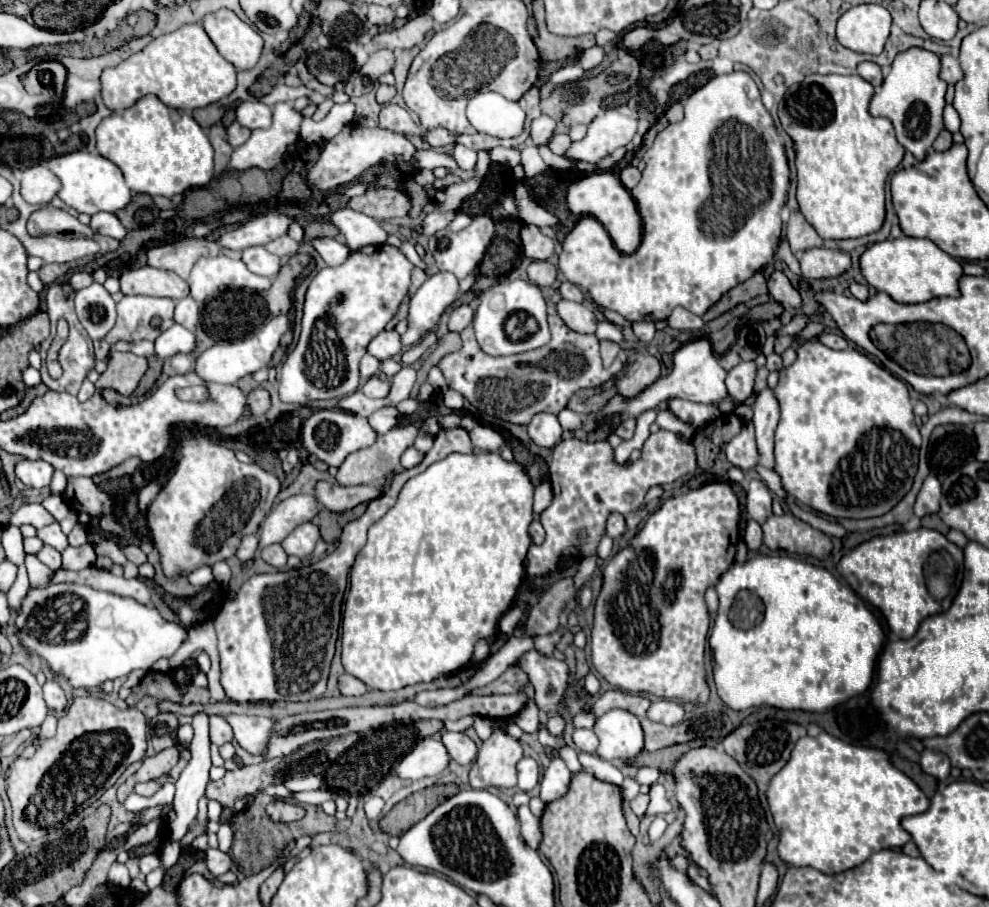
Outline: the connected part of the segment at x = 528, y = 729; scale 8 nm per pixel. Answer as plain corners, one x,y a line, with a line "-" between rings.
526,683
526,685
524,685
524,691
526,691
526,695
528,695
528,703
526,703
524,711
520,711
520,713
514,717
514,721
516,721
516,725
518,725
524,733
536,733
540,723
538,723
538,707
536,707
536,703
534,703
534,687
532,687
530,683

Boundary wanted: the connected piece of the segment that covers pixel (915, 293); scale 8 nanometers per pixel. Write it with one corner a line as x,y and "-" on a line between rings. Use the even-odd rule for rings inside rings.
898,237
870,245
860,255
860,273
870,287
888,293
896,303
924,303
942,295
956,297
962,265
930,239

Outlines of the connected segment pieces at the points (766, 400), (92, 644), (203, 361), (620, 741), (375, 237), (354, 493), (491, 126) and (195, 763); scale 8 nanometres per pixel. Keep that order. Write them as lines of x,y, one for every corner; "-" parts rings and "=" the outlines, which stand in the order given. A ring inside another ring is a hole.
766,387
758,393
758,399
754,403
752,423
756,427
760,465
764,465
768,469
774,467
774,431
776,431
778,419
780,419
780,407
776,403
774,391
770,387
=
86,585
30,589
18,613
16,625
20,629
22,645
32,655
42,657
50,665
50,669
54,673
62,673
70,681
70,685
86,687
86,689
96,689
106,679
126,677
136,669
148,669
152,667
152,663
156,663
162,657
168,659
178,650
188,635
188,629
180,621
164,621
154,607
146,607
134,599
118,597
106,591
94,591
92,587
86,587
-
50,591
76,591
76,597
88,603
88,631
84,631
84,639
76,639
76,643
62,641
58,645
52,645
48,641
40,643
40,639
26,629
28,617
34,611
42,609
44,599
48,599
=
278,315
266,320
259,325
260,329
256,329
254,333
246,335
244,339
236,339
236,341
220,341
212,347
208,347
198,359
196,359
196,373
204,383
236,383
238,379
256,373
262,367
268,367
272,353
276,351
280,337
284,335
284,331
288,329
288,317
286,315
=
612,709
604,713
596,721
594,733
600,739
596,753
604,761
626,761
644,749
644,733
640,727
640,719
622,709
=
350,207
334,211
330,215
330,223
336,225
342,235
346,235
346,245
352,251
358,251
360,247
366,245
380,245
388,237
388,233
382,229
382,225
376,219
352,211
=
320,481
316,485
316,499
318,503
326,505
326,509
334,513
342,513
348,509
354,509
356,505
364,501
372,501
382,495
382,489
376,485
354,485
354,487
342,487
332,485
326,481
=
478,91
470,99
466,115
476,131
502,139
520,135
526,117
518,103
508,101
492,91
=
196,713
194,721
192,721
192,727
194,727
194,739
188,747
190,753
192,753
192,759
190,759
188,767
182,771
180,779
176,781
176,797
174,797
176,819
170,821
170,833
172,833
174,841
180,841
186,835
188,825
196,819
198,799
204,797
204,791
206,791
206,785
208,785
208,769
212,765
210,763
210,739
208,739
208,715
206,713

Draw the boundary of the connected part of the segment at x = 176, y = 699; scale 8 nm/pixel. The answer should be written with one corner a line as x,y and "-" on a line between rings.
150,671
142,679
142,683
134,689
134,693
140,693
140,697
150,695
158,701
172,701
172,703
180,703
180,699
182,699
172,677
168,673
156,673
156,671

